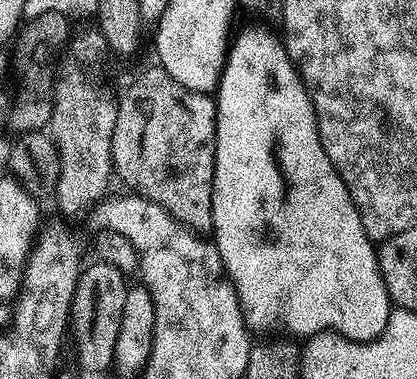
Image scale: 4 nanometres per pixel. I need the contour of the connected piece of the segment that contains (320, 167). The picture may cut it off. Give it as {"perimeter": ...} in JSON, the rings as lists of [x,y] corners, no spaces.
{"perimeter":[[[248,26],[245,30],[235,31],[234,37],[231,39],[228,47],[228,55],[224,57],[224,67],[220,72],[220,81],[214,91],[216,100],[216,163],[214,164],[214,180],[212,181],[212,228],[210,231],[211,237],[216,244],[216,250],[220,253],[220,259],[224,265],[224,270],[228,273],[228,279],[236,285],[236,295],[240,300],[240,307],[244,310],[246,321],[253,331],[268,330],[264,332],[287,332],[292,336],[300,336],[296,334],[304,334],[308,336],[311,334],[320,334],[324,330],[333,328],[344,328],[347,322],[360,322],[359,337],[364,340],[375,340],[379,338],[380,334],[386,328],[388,323],[388,315],[390,313],[390,299],[386,292],[386,284],[380,275],[380,260],[378,257],[377,247],[374,245],[371,238],[366,236],[364,225],[362,224],[362,216],[358,212],[358,208],[354,204],[354,200],[350,196],[350,192],[346,188],[346,184],[342,184],[342,176],[338,176],[338,172],[334,168],[334,164],[330,160],[330,156],[326,156],[326,148],[322,148],[322,140],[318,132],[318,120],[316,119],[316,109],[312,103],[312,97],[308,95],[308,90],[304,86],[304,81],[300,78],[300,73],[296,71],[296,65],[290,60],[290,56],[284,47],[283,37],[279,33],[276,34],[272,30],[267,30],[264,26]]]}

